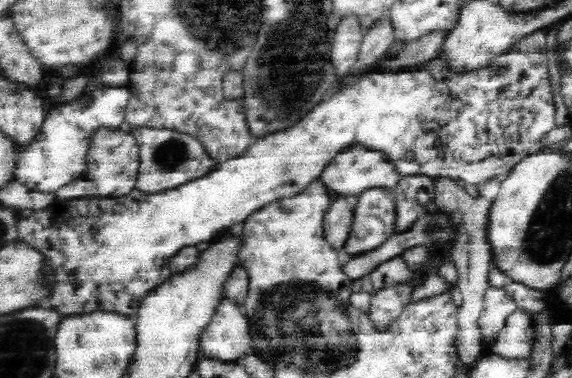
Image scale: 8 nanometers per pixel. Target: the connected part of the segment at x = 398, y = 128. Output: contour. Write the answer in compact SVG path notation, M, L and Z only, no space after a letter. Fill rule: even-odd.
M546 31L532 33L527 38L516 42L515 46L508 53L492 60L490 65L472 73L462 75L448 74L442 68L442 64L436 62L436 60L428 62L422 69L398 75L386 74L386 72L380 72L376 68L368 74L362 75L361 78L355 79L348 87L336 93L336 97L327 98L326 101L314 107L296 126L286 131L255 139L241 156L227 159L224 163L217 163L206 175L202 175L202 177L198 177L194 181L182 183L178 187L150 194L134 188L128 195L112 199L104 198L100 199L100 201L98 201L98 198L72 199L70 203L66 203L66 201L64 203L54 203L54 207L48 205L42 211L34 211L30 217L20 219L16 223L16 227L18 227L18 239L22 243L28 243L30 247L34 247L44 257L42 281L44 281L44 285L48 289L48 297L46 297L48 305L54 311L62 313L62 315L82 315L82 313L98 311L98 307L102 307L102 311L112 311L114 309L120 315L126 315L126 317L137 320L140 307L142 307L142 301L170 278L170 275L168 275L168 263L171 257L174 257L174 255L185 247L192 247L198 245L200 242L214 243L218 241L222 238L222 235L236 230L243 221L246 221L246 217L254 213L258 207L262 207L262 205L266 205L266 203L270 203L274 199L280 199L280 197L286 197L286 195L294 195L296 191L300 191L302 187L306 187L312 179L319 178L323 167L326 167L326 164L330 163L330 159L334 159L334 156L338 155L342 150L347 150L354 146L362 145L362 147L366 147L370 151L379 151L384 154L384 157L394 165L394 169L401 177L406 175L422 175L422 173L430 177L434 177L434 175L449 175L455 181L459 181L460 183L467 182L473 188L478 188L486 180L502 178L514 167L514 163L518 163L518 160L526 157L528 153L536 151L546 133L555 126L553 93L550 82L548 82L548 53L546 52L545 34Z

